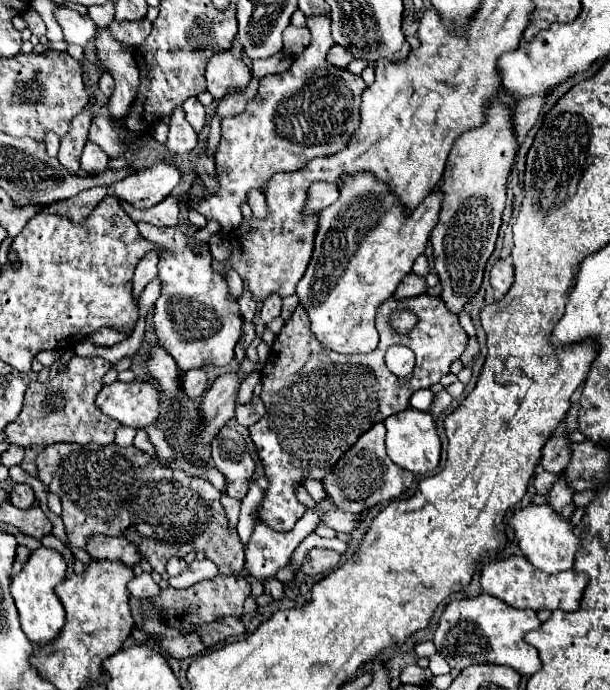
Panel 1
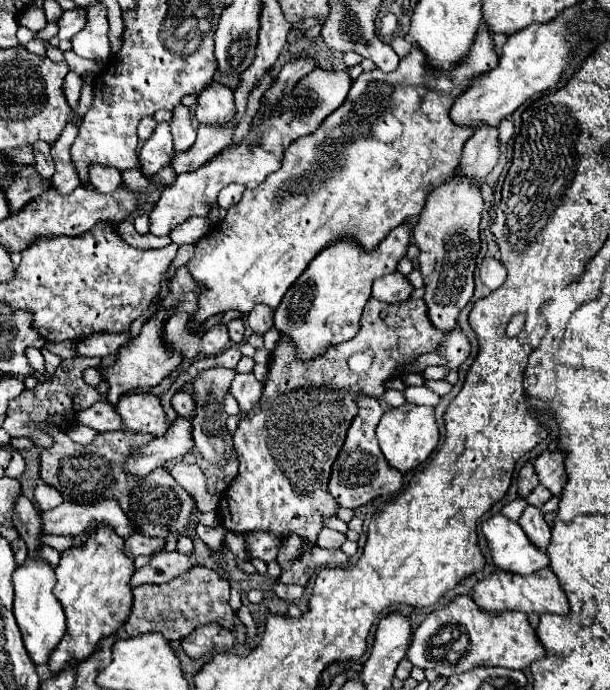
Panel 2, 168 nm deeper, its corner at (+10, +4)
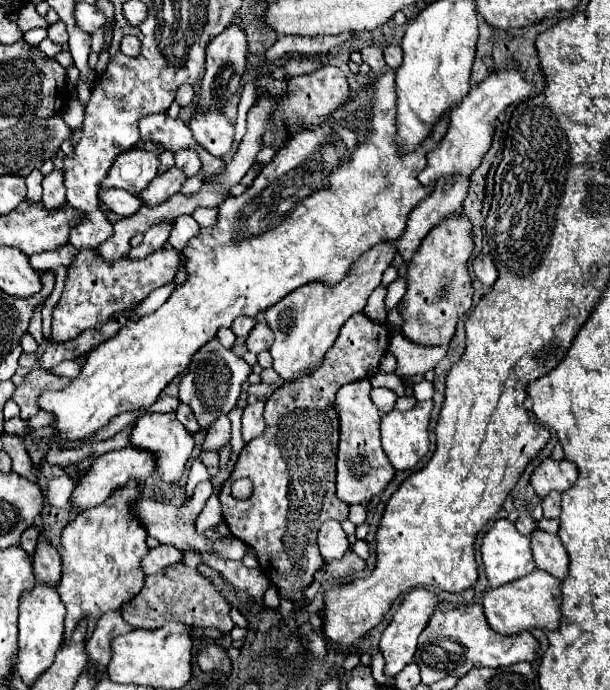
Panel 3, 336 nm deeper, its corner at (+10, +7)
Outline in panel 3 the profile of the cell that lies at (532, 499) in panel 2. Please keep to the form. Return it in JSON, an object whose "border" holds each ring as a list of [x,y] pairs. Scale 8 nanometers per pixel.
{"border":[[[549,492],[549,496],[545,496],[545,500],[541,500],[541,506],[543,506],[545,518],[559,518],[559,514],[561,514],[561,494]]]}

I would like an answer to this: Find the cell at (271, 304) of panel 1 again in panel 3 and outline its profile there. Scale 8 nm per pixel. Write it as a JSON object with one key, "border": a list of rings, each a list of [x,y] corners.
{"border":[[[259,320],[255,324],[255,328],[251,330],[251,334],[249,334],[245,344],[247,344],[247,350],[253,352],[253,354],[269,350],[271,344],[273,344],[273,332],[269,332],[269,326],[263,320]]]}

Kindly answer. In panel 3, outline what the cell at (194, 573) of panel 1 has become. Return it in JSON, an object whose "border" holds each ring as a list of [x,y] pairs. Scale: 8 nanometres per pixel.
{"border":[[[159,544],[157,548],[149,550],[149,554],[143,558],[143,572],[145,574],[157,574],[163,572],[167,566],[179,562],[183,558],[183,554],[167,544]]]}

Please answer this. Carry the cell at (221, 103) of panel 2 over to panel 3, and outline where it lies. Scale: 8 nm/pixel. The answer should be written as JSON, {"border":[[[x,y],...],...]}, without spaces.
{"border":[[[203,112],[189,120],[189,128],[195,140],[215,158],[223,158],[233,144],[233,124],[223,112]]]}

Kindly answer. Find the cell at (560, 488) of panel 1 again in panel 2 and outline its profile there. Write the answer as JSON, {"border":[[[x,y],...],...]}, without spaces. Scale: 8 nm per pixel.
{"border":[[[527,505],[527,509],[523,511],[523,515],[519,519],[519,525],[529,535],[529,539],[533,539],[533,543],[537,543],[541,547],[541,551],[545,551],[545,547],[549,545],[549,539],[551,539],[551,527],[545,521],[545,513],[539,507]]]}

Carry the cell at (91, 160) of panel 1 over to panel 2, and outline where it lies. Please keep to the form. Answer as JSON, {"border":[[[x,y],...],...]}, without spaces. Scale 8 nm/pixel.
{"border":[[[93,163],[89,167],[89,183],[99,191],[115,191],[121,185],[121,173],[115,167]]]}

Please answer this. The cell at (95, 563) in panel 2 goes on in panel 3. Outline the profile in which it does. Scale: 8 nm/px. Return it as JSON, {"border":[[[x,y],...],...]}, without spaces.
{"border":[[[129,480],[123,488],[117,488],[103,504],[71,516],[61,538],[63,578],[57,588],[65,608],[65,640],[73,634],[79,620],[87,616],[89,632],[97,626],[97,620],[107,610],[119,610],[125,602],[133,600],[143,588],[141,560],[149,552],[145,540],[147,532],[141,520],[133,514],[133,502],[139,500],[139,482]]]}

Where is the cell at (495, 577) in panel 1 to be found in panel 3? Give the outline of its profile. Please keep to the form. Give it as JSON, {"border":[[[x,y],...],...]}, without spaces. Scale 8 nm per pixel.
{"border":[[[533,570],[529,576],[503,584],[501,588],[487,590],[483,598],[483,608],[489,626],[503,634],[503,636],[515,636],[525,630],[557,630],[561,620],[561,582],[547,572]]]}

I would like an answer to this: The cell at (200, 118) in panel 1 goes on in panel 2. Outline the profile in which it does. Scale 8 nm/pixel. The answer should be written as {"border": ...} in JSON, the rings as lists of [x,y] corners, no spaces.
{"border":[[[179,103],[179,105],[173,109],[171,133],[173,133],[175,151],[189,149],[189,147],[195,143],[197,129],[195,129],[195,125],[193,125],[193,115],[191,115],[191,109],[185,107],[183,103]]]}

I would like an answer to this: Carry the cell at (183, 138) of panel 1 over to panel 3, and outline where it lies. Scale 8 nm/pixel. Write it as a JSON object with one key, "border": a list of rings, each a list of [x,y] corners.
{"border":[[[133,148],[129,152],[123,152],[115,158],[99,190],[123,188],[131,194],[139,194],[149,186],[149,182],[157,174],[157,166],[159,166],[159,154],[153,150]]]}

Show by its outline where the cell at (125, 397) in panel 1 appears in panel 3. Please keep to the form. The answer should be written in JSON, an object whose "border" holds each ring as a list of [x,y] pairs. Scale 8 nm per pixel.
{"border":[[[169,412],[169,414],[145,414],[145,416],[141,416],[135,422],[135,428],[131,434],[131,444],[135,448],[151,452],[155,456],[155,472],[161,476],[163,482],[177,484],[183,476],[187,460],[191,458],[195,440],[185,430],[185,426],[175,418],[175,412]]]}

